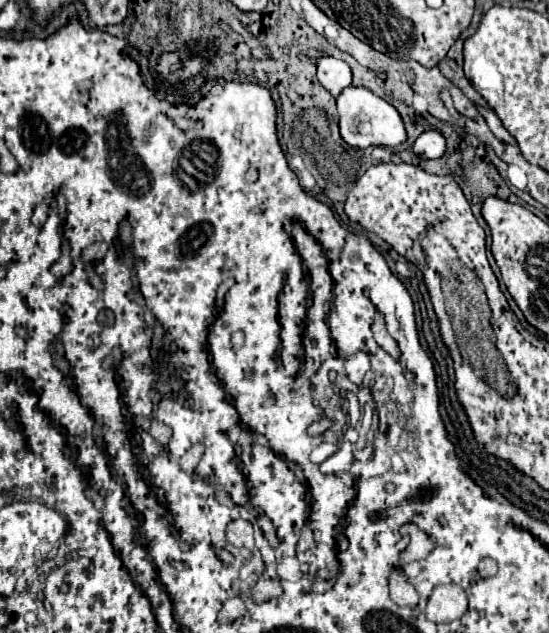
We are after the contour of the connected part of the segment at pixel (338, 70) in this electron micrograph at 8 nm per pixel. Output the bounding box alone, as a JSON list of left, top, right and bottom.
[316,55,352,97]

